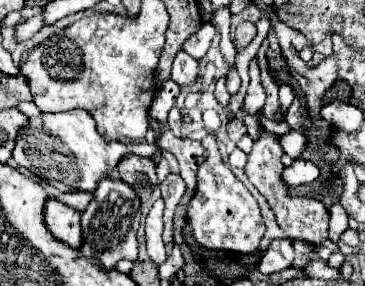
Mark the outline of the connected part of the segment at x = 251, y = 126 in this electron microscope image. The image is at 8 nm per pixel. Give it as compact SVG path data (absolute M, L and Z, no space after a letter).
M242 108L238 110L238 114L236 114L236 118L242 118L244 122L246 122L246 128L248 128L248 134L250 134L250 138L252 140L256 140L258 136L260 136L260 122L258 122L258 118L256 116L250 116L250 114L246 114Z

